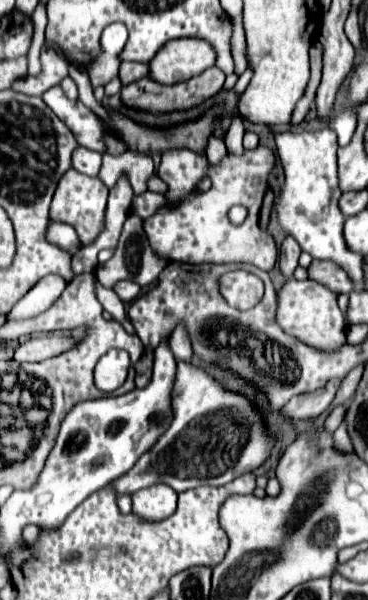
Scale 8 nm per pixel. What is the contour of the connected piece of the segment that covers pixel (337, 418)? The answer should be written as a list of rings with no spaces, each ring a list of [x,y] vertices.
[[[345,404],[335,406],[335,408],[331,410],[331,414],[327,416],[327,420],[325,420],[325,428],[329,428],[329,432],[335,432],[335,430],[337,430],[337,426],[343,422],[345,412],[347,412],[347,406],[345,406]]]

